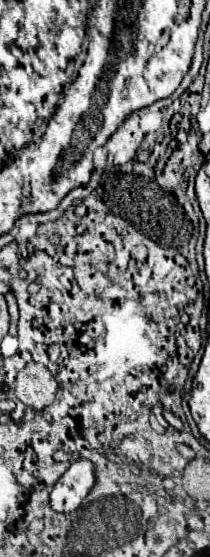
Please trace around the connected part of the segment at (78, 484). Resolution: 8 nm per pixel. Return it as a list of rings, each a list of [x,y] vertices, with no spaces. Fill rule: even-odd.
[[[76,460],[60,476],[50,494],[50,504],[58,512],[74,512],[94,484],[94,466],[88,460]]]

